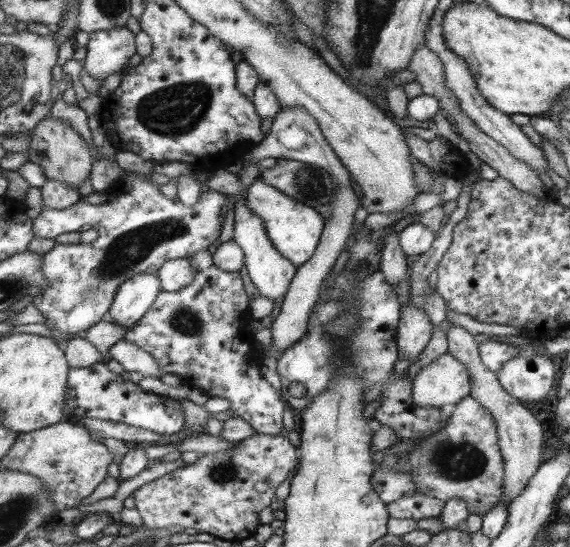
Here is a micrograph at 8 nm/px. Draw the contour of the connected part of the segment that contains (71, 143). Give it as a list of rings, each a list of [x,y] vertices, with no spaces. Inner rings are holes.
[[[49,115],[35,128],[33,144],[30,146],[29,161],[43,168],[47,180],[60,180],[72,188],[80,188],[84,180],[91,178],[93,150],[86,139],[74,127],[62,118]]]

